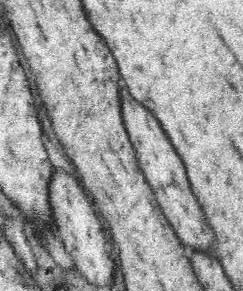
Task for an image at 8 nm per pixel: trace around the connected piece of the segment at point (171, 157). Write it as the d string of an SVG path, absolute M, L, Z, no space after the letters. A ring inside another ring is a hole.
M119 79L119 103L122 109L121 119L125 131L129 135L129 141L133 145L137 163L144 174L145 180L149 183L149 187L152 188L164 216L170 222L184 247L188 245L186 249L194 251L194 245L196 245L196 250L200 250L200 245L204 245L204 251L200 252L208 253L210 243L212 243L212 229L208 229L206 217L204 217L200 205L196 203L196 197L190 191L190 183L186 179L184 163L180 161L178 153L174 151L170 139L162 131L158 119L130 95L130 91L128 91L122 79Z

